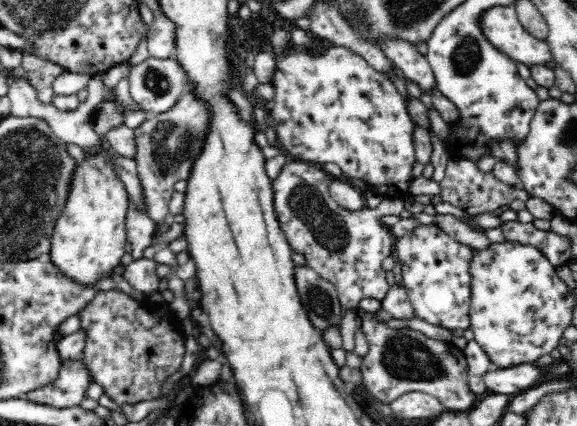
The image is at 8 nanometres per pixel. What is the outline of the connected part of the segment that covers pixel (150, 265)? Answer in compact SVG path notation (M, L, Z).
M138 259L125 268L123 278L132 288L149 298L159 290L158 274L155 272L156 262L154 259Z

